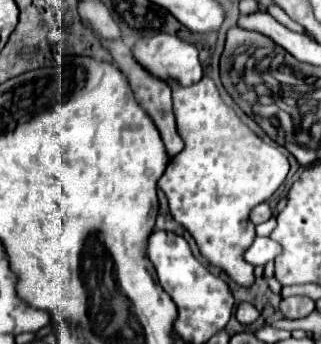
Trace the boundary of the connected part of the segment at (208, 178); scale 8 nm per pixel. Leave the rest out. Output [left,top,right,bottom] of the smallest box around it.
[158,75,290,287]

